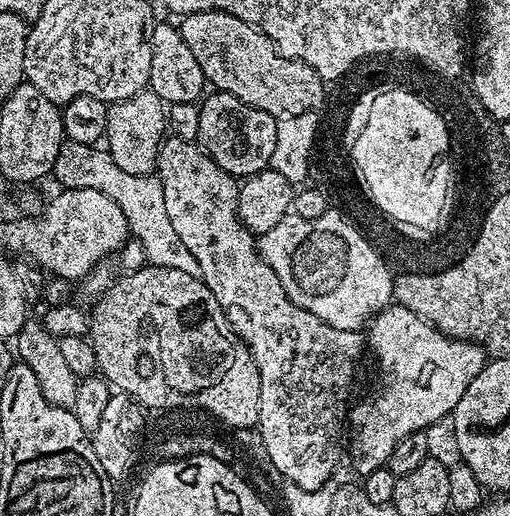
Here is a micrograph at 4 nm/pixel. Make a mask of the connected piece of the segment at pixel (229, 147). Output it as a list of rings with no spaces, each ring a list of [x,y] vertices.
[[[214,91],[201,100],[197,142],[220,169],[235,177],[245,177],[270,167],[270,158],[276,149],[277,128],[278,119],[264,109],[250,107],[227,91]]]

